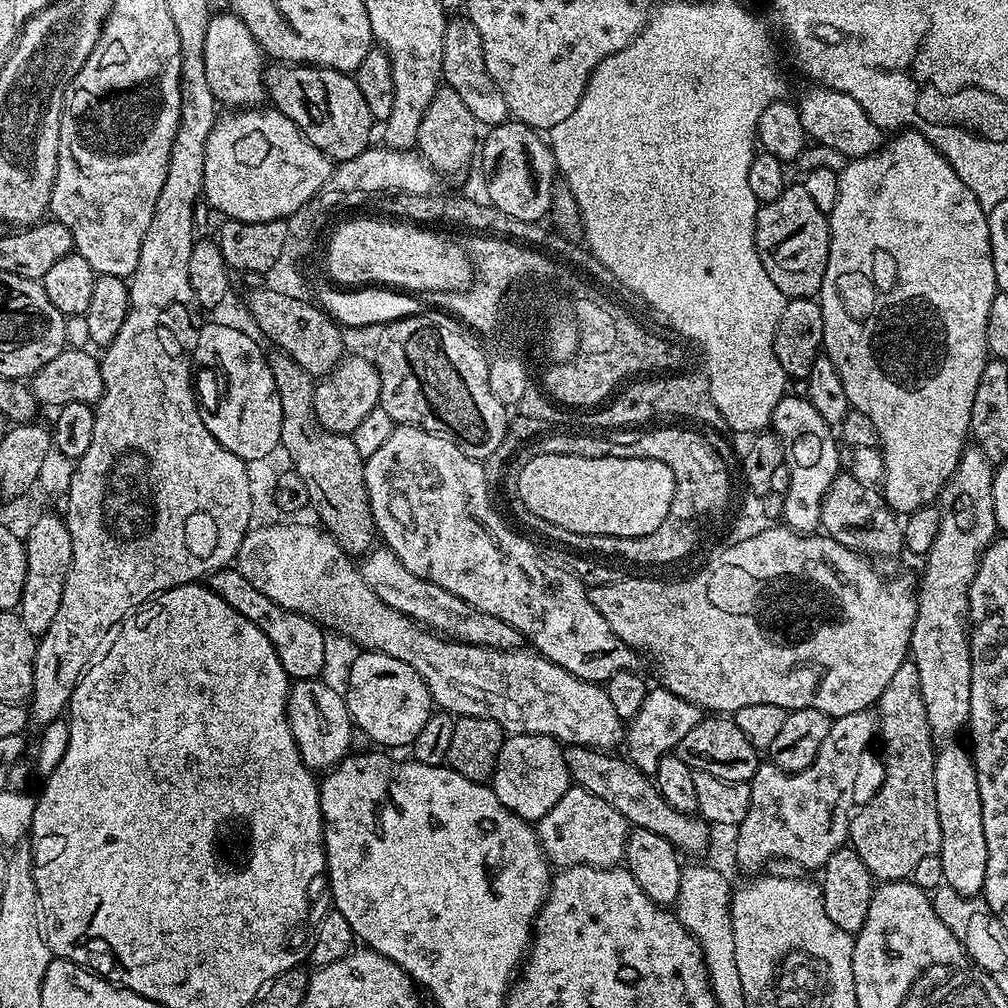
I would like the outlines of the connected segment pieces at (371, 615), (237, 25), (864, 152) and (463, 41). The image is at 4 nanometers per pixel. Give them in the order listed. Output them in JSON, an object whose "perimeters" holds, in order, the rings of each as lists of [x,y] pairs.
{"perimeters":[[[[264,524],[261,528],[257,526],[249,527],[248,532],[242,538],[240,549],[236,552],[234,567],[236,571],[243,574],[246,582],[250,582],[250,586],[254,586],[254,590],[262,590],[262,594],[266,594],[266,598],[270,598],[274,602],[278,602],[278,606],[282,606],[286,610],[294,610],[301,612],[304,616],[315,620],[317,624],[325,629],[337,628],[344,636],[349,636],[359,647],[364,650],[381,652],[382,654],[390,654],[390,658],[398,658],[402,662],[406,662],[413,668],[420,677],[426,682],[426,686],[432,695],[432,703],[437,709],[450,712],[453,716],[459,718],[462,716],[477,716],[478,718],[490,718],[494,722],[498,722],[498,726],[504,728],[505,733],[513,736],[549,736],[560,741],[561,745],[571,746],[574,744],[588,745],[601,750],[616,750],[621,747],[622,741],[626,736],[625,725],[618,718],[618,713],[614,710],[614,705],[610,703],[610,694],[606,694],[606,690],[599,683],[586,680],[580,680],[576,676],[572,676],[562,666],[558,666],[554,662],[550,662],[545,656],[540,655],[535,650],[494,650],[493,648],[483,648],[477,644],[458,644],[454,640],[449,640],[412,620],[408,616],[403,616],[398,610],[394,610],[390,606],[386,606],[386,602],[382,602],[382,598],[378,598],[378,594],[374,594],[374,590],[370,590],[370,586],[366,586],[366,582],[362,578],[359,567],[354,563],[353,557],[347,552],[340,549],[340,544],[333,536],[328,535],[323,527],[312,524]]],[[[231,12],[215,13],[207,24],[203,62],[217,103],[228,108],[244,108],[259,105],[265,99],[263,52],[245,23]]],[[[808,86],[800,97],[795,97],[794,103],[802,118],[802,126],[809,137],[815,143],[830,146],[830,150],[838,150],[838,154],[842,154],[848,160],[857,160],[874,154],[880,151],[886,143],[885,133],[866,114],[866,110],[862,110],[862,106],[858,106],[858,102],[854,102],[854,98],[850,98],[850,94],[842,94],[838,90],[823,86]]],[[[453,15],[446,26],[446,34],[442,34],[442,80],[458,94],[458,98],[462,98],[470,114],[474,114],[477,125],[495,126],[509,119],[506,98],[502,90],[498,90],[498,82],[490,78],[490,70],[486,70],[482,34],[478,34],[478,26],[474,26],[467,15]]]]}

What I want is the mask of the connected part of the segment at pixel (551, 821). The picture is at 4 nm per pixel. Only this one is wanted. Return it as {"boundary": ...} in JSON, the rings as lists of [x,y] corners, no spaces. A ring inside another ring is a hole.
{"boundary":[[[569,786],[566,794],[562,794],[562,798],[554,802],[554,810],[541,817],[535,830],[544,857],[549,865],[557,869],[583,864],[595,868],[615,868],[625,859],[630,825],[625,816],[618,814],[618,810],[610,806],[610,802],[581,788]]]}

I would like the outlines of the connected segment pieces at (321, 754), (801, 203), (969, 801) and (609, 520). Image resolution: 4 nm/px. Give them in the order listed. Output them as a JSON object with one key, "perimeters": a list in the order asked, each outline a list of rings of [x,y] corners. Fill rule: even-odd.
{"perimeters":[[[[323,679],[297,680],[288,690],[288,725],[294,734],[294,742],[300,751],[300,757],[305,766],[313,770],[331,770],[349,755],[350,734],[353,727],[351,716],[348,714],[348,701],[340,696],[328,684],[323,684]]],[[[789,183],[774,202],[757,207],[756,253],[762,262],[762,270],[770,274],[770,282],[782,290],[784,297],[794,300],[815,297],[822,286],[831,251],[828,216],[814,206],[803,183]]],[[[959,742],[945,743],[936,752],[934,798],[938,826],[942,830],[939,858],[944,884],[963,896],[979,897],[986,882],[986,830],[982,830],[982,802],[978,798],[978,780],[972,753]]],[[[536,454],[520,468],[516,492],[529,517],[570,530],[579,536],[645,536],[658,526],[674,498],[674,476],[660,460],[646,458],[578,458],[562,454]]]]}

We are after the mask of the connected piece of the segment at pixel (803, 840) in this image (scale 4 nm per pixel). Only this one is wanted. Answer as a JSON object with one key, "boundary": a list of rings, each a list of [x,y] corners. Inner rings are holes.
{"boundary":[[[871,711],[855,712],[833,719],[830,730],[826,734],[826,742],[822,742],[822,750],[818,750],[818,758],[801,772],[783,772],[775,768],[771,762],[761,763],[760,769],[753,774],[750,781],[750,810],[746,810],[746,818],[735,829],[736,832],[736,864],[748,874],[756,874],[765,867],[774,856],[785,856],[791,861],[800,862],[805,870],[823,869],[830,854],[845,847],[848,840],[848,822],[850,808],[844,805],[844,796],[852,800],[856,796],[856,787],[860,780],[868,784],[880,785],[884,781],[884,764],[881,759],[871,756],[867,748],[878,732],[878,720]]]}

